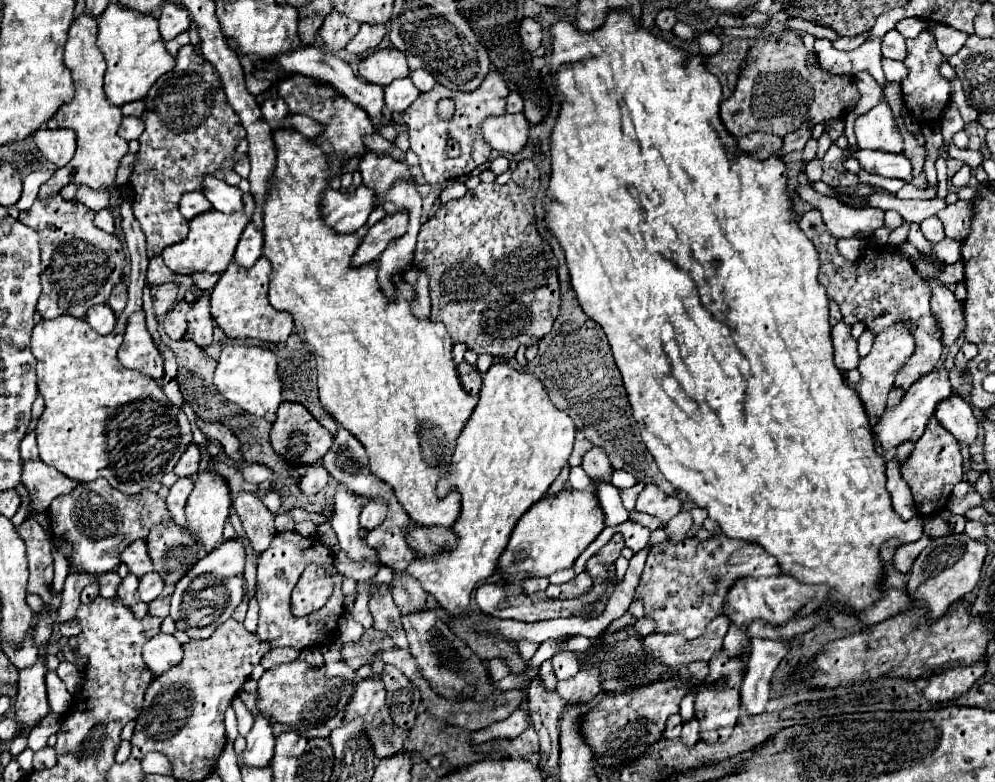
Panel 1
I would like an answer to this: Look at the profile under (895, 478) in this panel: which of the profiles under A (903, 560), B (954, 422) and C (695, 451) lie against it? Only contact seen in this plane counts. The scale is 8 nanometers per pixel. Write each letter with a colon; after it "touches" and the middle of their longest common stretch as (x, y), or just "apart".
A: apart
B: apart
C: touches (891, 499)

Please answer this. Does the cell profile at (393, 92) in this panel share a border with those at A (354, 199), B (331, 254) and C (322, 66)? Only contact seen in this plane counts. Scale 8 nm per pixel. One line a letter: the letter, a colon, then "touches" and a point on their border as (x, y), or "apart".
A: apart
B: apart
C: touches (384, 98)

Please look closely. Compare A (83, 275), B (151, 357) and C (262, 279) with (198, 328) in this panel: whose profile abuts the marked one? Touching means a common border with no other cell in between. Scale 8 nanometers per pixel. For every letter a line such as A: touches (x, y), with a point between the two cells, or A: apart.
A: apart
B: apart
C: touches (210, 310)

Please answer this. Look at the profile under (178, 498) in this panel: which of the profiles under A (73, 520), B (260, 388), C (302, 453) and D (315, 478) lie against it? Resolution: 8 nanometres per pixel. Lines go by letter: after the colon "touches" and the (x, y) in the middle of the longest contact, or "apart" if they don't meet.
A: touches (166, 508)
B: apart
C: apart
D: apart

